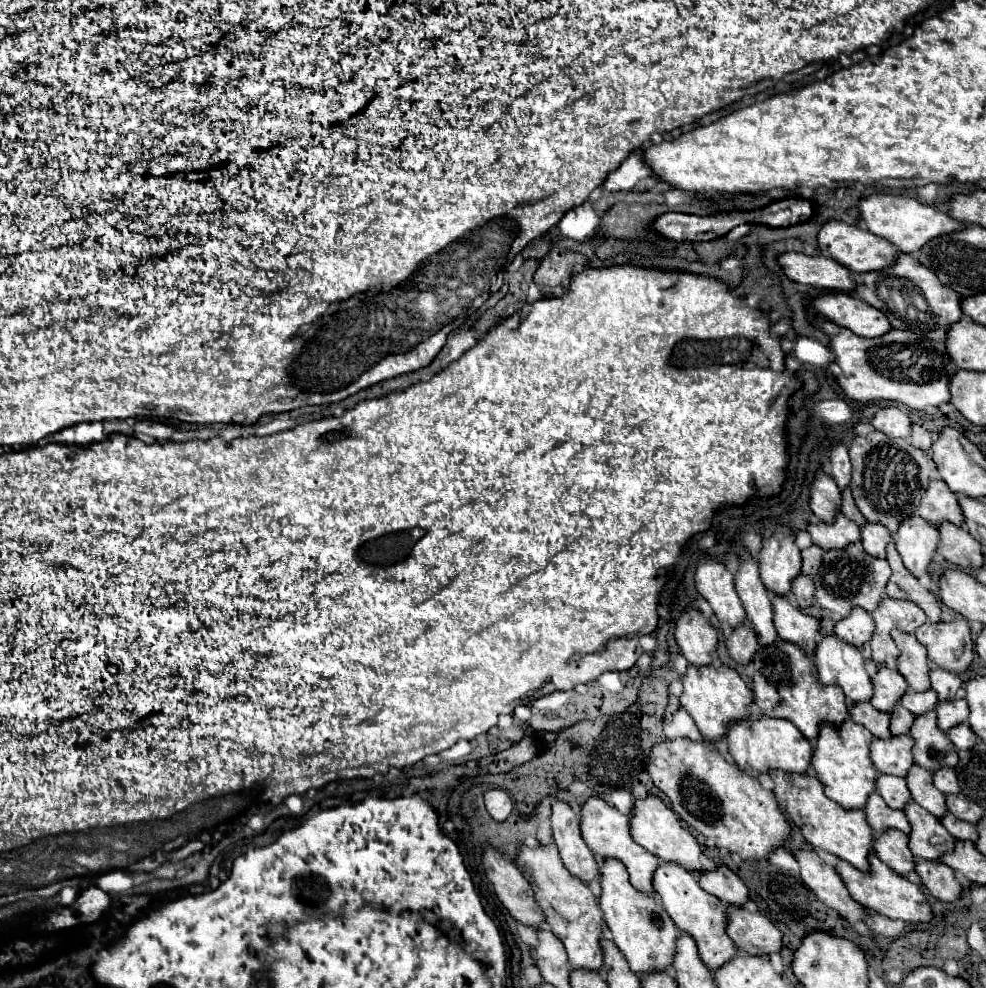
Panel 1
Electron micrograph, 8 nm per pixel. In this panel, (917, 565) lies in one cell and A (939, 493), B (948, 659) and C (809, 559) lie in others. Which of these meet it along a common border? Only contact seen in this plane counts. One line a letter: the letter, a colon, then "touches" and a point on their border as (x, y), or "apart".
A: touches (926, 519)
B: apart
C: apart

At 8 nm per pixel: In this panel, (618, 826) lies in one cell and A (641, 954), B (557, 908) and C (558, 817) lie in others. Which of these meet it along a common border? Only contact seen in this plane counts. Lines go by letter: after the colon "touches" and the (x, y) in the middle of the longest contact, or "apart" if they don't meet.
A: touches (628, 875)
B: apart
C: touches (586, 842)

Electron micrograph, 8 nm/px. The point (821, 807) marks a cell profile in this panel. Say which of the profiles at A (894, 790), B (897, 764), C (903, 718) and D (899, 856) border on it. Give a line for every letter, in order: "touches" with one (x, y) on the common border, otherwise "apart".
A: apart
B: apart
C: apart
D: touches (872, 843)

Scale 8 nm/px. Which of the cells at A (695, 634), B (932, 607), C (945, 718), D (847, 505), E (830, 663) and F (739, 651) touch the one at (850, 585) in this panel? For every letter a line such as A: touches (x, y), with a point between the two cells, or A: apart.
A: apart
B: touches (889, 576)
C: apart
D: apart
E: apart
F: apart

